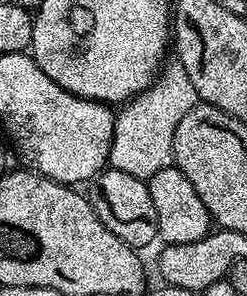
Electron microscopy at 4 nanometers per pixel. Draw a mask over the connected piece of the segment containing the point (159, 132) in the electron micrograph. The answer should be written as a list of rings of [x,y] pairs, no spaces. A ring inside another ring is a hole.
[[[176,60],[169,63],[149,87],[126,101],[114,117],[116,124],[109,151],[109,164],[132,177],[148,180],[159,170],[172,167],[175,130],[183,118],[200,103],[195,86],[192,85],[191,78],[187,77],[183,66]]]

